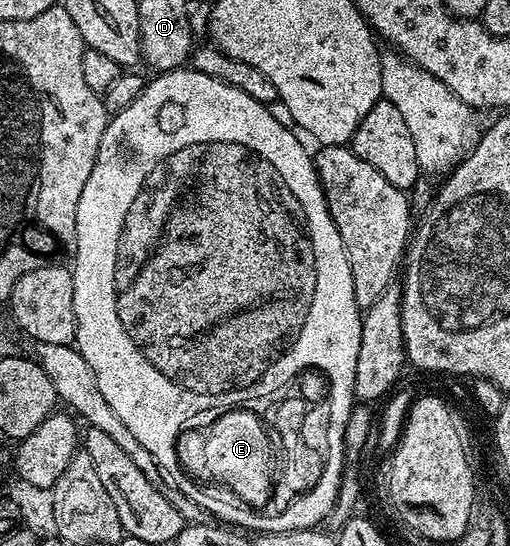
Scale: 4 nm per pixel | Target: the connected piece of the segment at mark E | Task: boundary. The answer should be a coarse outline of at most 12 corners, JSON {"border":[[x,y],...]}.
{"border":[[250,408],[219,413],[202,462],[237,501],[270,498],[270,438]]}

